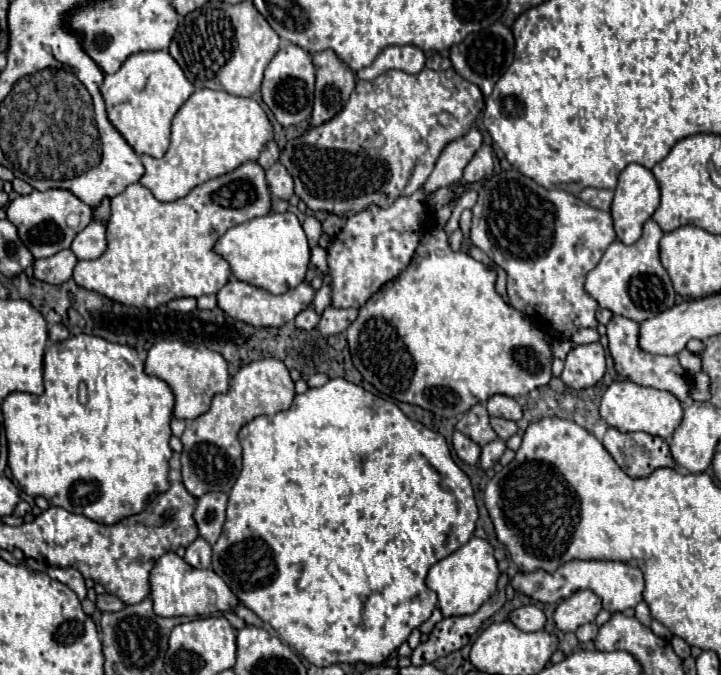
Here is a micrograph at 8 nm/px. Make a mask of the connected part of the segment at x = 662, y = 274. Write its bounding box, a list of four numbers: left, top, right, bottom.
[584,220,676,322]

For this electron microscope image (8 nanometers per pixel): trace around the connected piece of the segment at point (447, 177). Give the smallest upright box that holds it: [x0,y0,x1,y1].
[424,126,482,194]

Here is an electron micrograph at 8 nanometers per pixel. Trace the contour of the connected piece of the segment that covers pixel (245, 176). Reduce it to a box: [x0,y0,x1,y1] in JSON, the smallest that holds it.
[74,162,270,310]

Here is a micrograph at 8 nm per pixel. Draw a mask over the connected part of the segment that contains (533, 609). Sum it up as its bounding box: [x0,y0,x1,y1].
[508,604,546,632]

